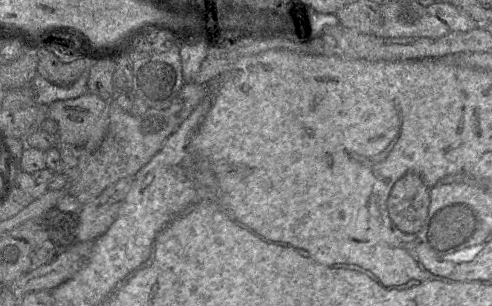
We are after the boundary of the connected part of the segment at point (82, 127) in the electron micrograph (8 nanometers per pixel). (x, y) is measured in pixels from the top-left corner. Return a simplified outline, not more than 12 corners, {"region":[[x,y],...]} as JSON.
{"region":[[86,93],[51,103],[59,143],[95,149],[109,106]]}

